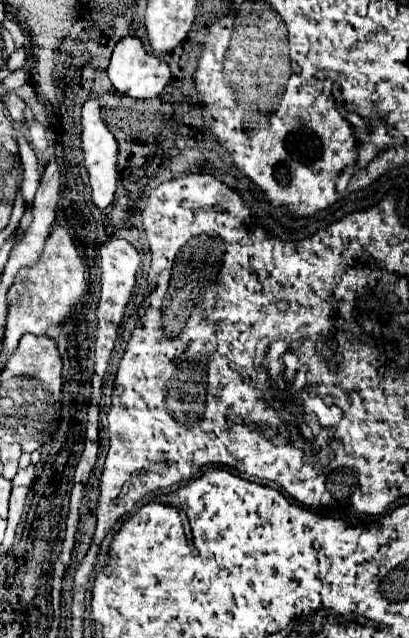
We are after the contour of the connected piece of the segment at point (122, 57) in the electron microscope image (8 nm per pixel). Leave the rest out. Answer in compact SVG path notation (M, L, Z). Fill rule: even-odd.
M127 36L121 42L117 42L107 74L109 74L109 80L119 94L131 96L135 100L157 98L161 94L161 90L165 88L165 84L169 82L169 78L171 78L169 66L165 62L161 62L159 58L147 54L145 48L143 48L143 42L135 36Z

